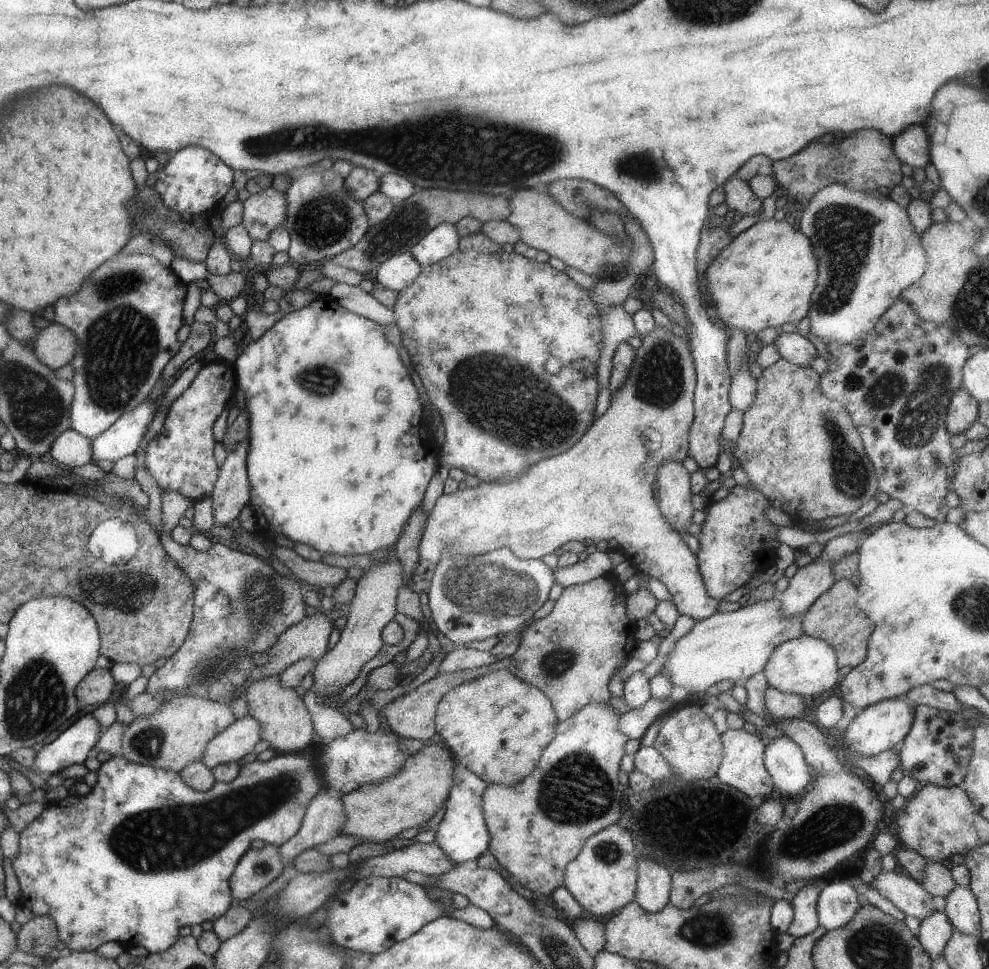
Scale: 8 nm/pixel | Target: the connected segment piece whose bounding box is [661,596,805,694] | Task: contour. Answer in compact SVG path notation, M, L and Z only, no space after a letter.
M778 596L740 607L736 611L716 612L697 621L690 632L680 637L668 654L661 672L670 676L673 686L682 686L690 694L707 692L722 679L744 684L751 676L764 670L776 647L805 634L802 617L784 618L780 614Z

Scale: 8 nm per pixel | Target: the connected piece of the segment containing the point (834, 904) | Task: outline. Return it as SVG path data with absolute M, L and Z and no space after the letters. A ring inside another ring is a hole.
M829 880L818 900L819 924L827 931L842 928L861 907L858 895L849 880Z

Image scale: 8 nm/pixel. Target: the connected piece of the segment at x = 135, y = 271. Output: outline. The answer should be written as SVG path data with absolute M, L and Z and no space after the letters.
M120 253L98 268L78 294L54 304L56 322L72 328L80 340L73 362L76 366L73 380L77 388L72 407L74 429L94 440L148 398L164 366L180 348L176 332L184 322L184 298L186 284L172 272L172 267L162 266L152 255Z

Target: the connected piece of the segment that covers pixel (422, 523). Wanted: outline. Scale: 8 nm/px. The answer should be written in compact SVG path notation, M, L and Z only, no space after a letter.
M422 503L410 516L407 526L404 528L403 534L399 540L393 545L396 557L400 560L404 570L403 576L407 581L412 578L418 562L420 562L420 542L422 540L423 530L427 523L427 517L422 508Z

